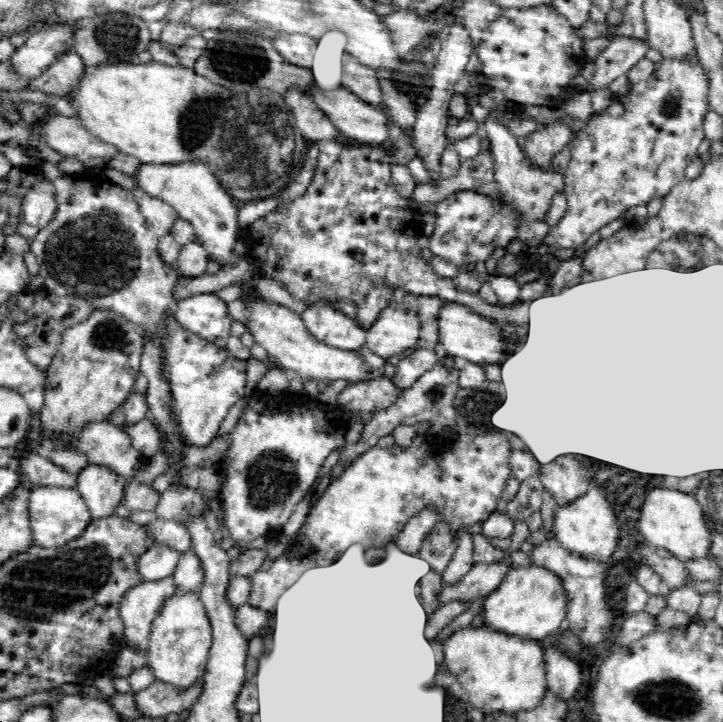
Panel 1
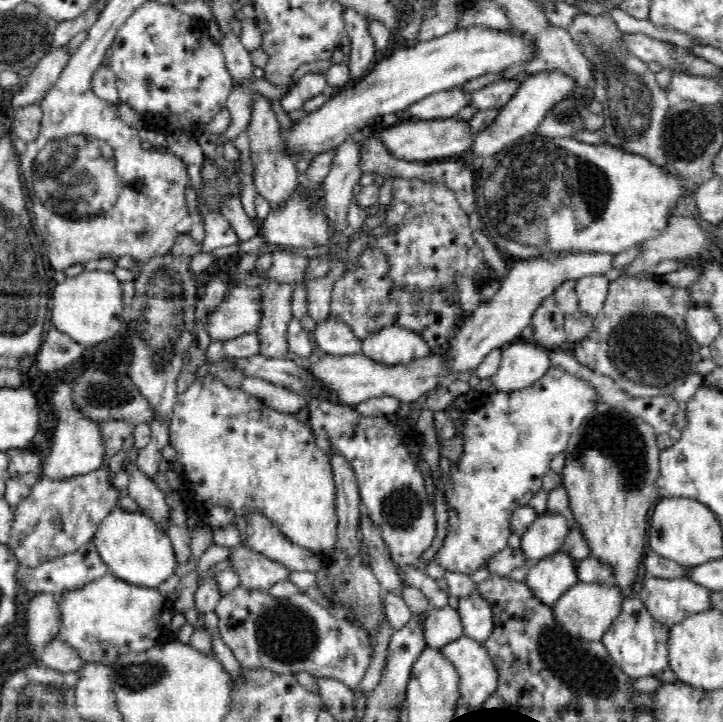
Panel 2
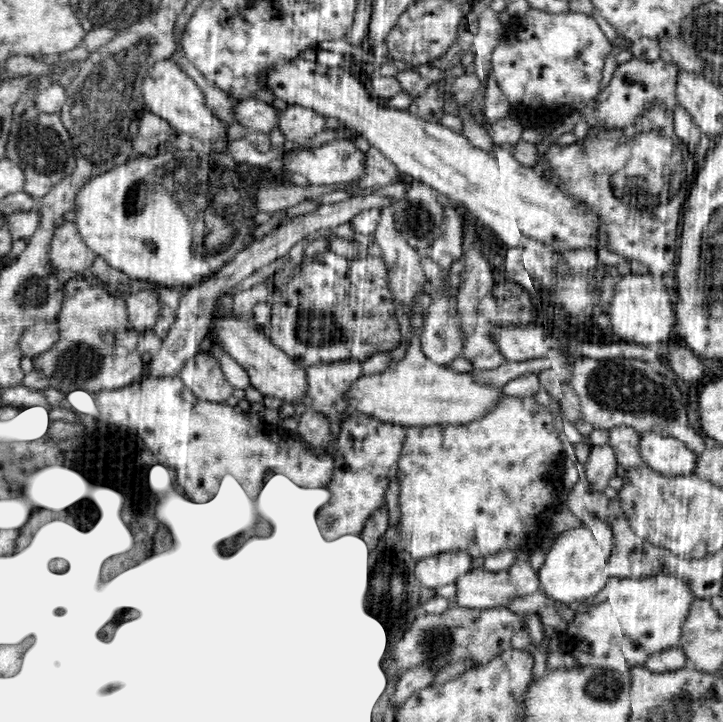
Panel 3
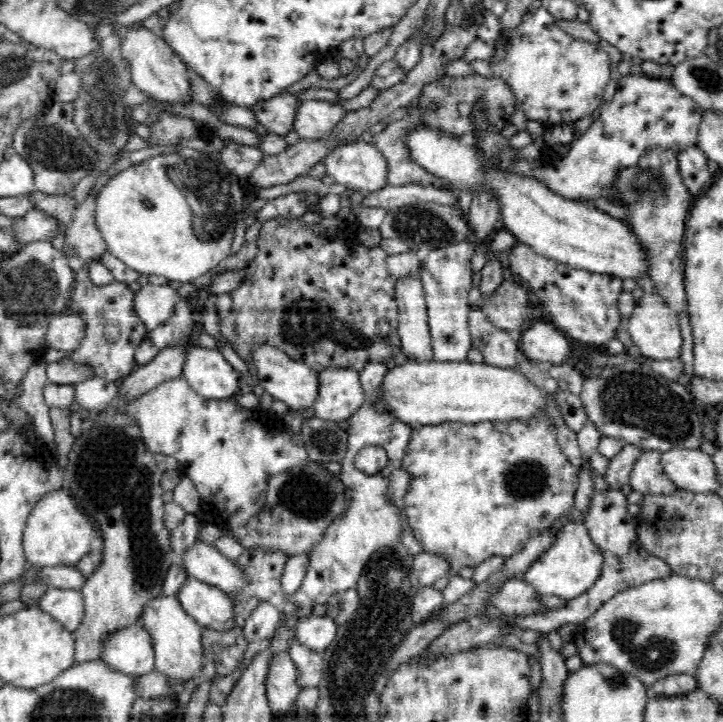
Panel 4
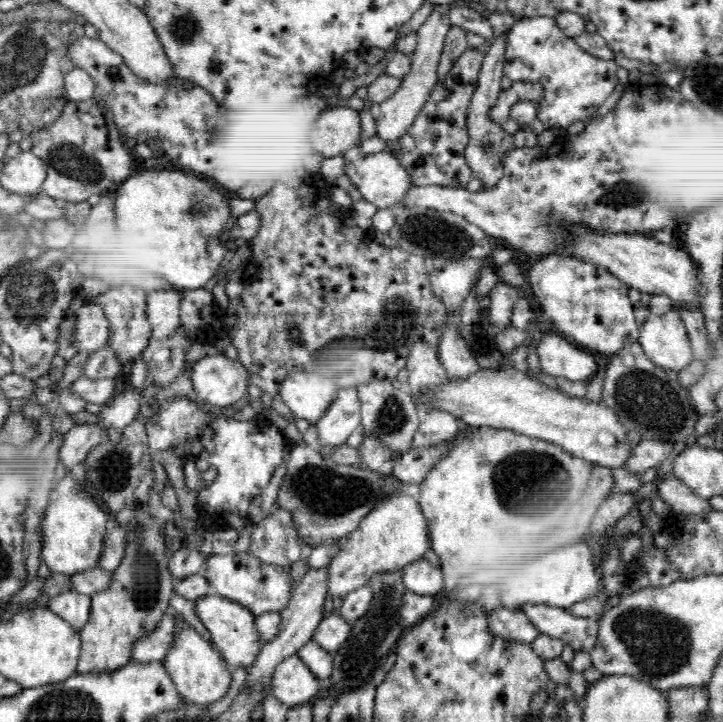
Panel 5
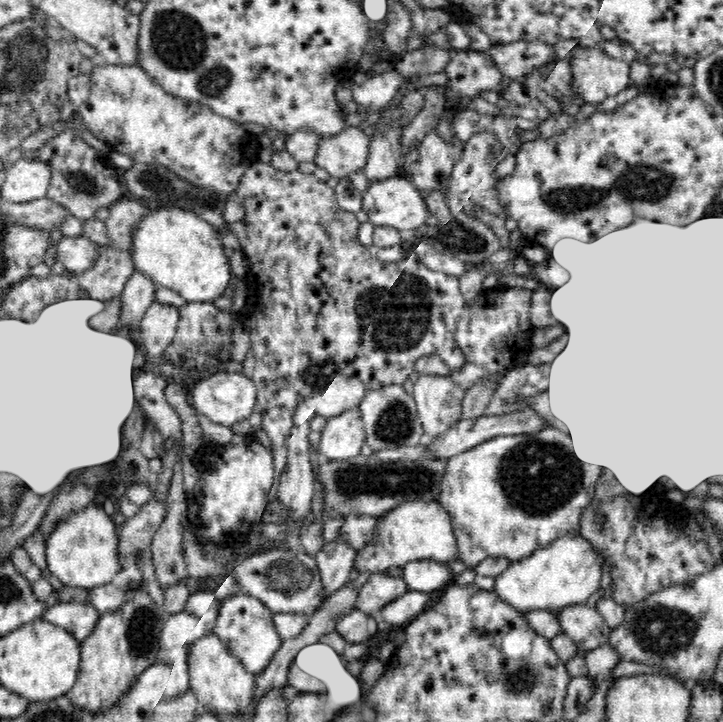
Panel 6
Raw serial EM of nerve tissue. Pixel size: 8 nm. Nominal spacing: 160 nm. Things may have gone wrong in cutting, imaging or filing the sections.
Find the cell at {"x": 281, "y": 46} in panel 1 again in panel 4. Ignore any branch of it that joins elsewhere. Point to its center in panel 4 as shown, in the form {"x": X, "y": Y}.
{"x": 277, "y": 116}

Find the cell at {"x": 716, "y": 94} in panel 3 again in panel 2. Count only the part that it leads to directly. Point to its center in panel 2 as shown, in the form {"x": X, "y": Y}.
{"x": 45, "y": 73}

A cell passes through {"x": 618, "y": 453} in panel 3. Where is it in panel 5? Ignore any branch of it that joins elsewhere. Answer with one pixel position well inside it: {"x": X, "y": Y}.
{"x": 680, "y": 497}

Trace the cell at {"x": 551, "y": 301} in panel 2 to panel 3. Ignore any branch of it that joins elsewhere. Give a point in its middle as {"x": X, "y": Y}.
{"x": 194, "y": 315}

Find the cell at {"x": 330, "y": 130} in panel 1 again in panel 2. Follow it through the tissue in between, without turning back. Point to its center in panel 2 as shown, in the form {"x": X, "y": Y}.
{"x": 534, "y": 98}

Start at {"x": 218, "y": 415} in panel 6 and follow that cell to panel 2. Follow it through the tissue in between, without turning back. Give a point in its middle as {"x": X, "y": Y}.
{"x": 520, "y": 364}

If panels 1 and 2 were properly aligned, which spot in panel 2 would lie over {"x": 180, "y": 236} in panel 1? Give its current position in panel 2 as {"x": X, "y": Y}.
{"x": 572, "y": 300}

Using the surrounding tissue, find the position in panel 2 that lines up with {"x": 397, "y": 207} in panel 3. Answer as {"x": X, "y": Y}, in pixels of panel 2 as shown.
{"x": 327, "y": 198}

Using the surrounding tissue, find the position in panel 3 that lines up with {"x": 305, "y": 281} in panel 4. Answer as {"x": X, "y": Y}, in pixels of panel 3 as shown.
{"x": 307, "y": 290}

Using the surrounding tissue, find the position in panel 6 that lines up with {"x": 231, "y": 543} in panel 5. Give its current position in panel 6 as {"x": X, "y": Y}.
{"x": 224, "y": 553}

